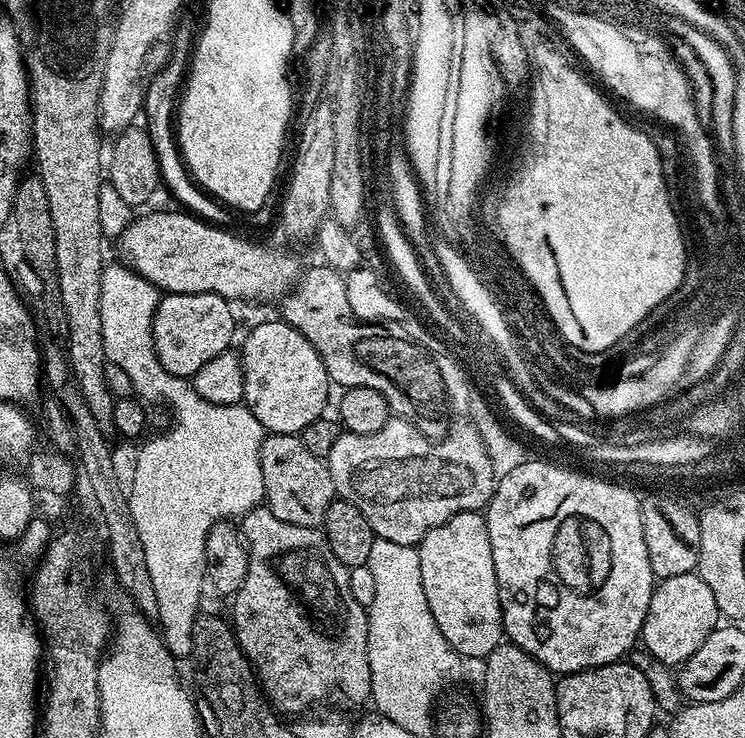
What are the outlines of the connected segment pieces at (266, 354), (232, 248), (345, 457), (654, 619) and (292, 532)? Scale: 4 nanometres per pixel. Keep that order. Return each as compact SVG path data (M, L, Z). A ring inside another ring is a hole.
M282 318L275 319L254 325L244 340L244 348L239 349L244 371L242 403L262 422L265 433L295 436L325 415L330 381L318 350L294 326Z
M187 211L180 212L148 212L145 216L137 215L130 224L122 230L120 236L115 241L116 248L120 251L119 259L123 261L127 267L133 272L137 272L142 278L150 281L155 288L159 288L161 293L171 294L173 292L185 292L186 294L202 294L203 292L217 292L218 295L224 297L229 302L237 302L236 300L273 300L279 301L288 295L290 289L299 281L302 275L302 267L300 268L300 260L292 252L275 252L272 248L267 248L264 244L255 244L252 240L243 240L240 236L235 236L232 232L227 232L227 227L217 226L195 214L189 214Z
M390 418L386 422L386 426L382 426L382 430L378 430L374 434L367 436L366 434L354 434L353 432L341 431L339 438L334 442L334 446L330 450L330 454L326 457L326 463L330 470L330 478L336 487L336 495L339 499L350 502L354 506L358 506L358 510L362 510L362 514L366 518L366 522L370 522L372 533L381 540L389 540L390 542L398 542L399 544L419 545L420 540L433 528L442 522L446 522L454 514L459 512L480 512L485 507L489 499L489 488L491 480L489 480L488 460L485 460L484 450L480 447L477 439L473 434L460 431L456 438L442 442L438 438L429 438L424 433L411 424L409 420L399 418Z
M696 572L678 574L674 578L659 581L652 589L650 606L642 633L643 647L654 658L669 666L679 666L706 642L706 638L718 627L718 613L710 586Z
M257 506L257 507L255 507L255 508L253 508L253 509L252 509L252 511L250 511L250 512L247 512L247 513L246 513L246 514L245 514L245 515L244 515L244 516L243 516L243 517L242 517L242 535L243 535L243 537L244 537L244 542L245 542L245 544L247 544L247 546L248 546L248 565L247 565L247 566L246 566L246 578L245 578L245 579L244 579L244 581L243 581L243 582L242 582L242 586L241 586L241 587L240 587L240 588L239 588L239 589L238 589L238 590L237 590L237 591L236 591L236 594L235 594L235 596L233 596L233 597L231 597L231 600L230 600L230 604L232 604L232 616L231 616L231 615L230 615L230 623L231 623L231 625L232 625L232 631L233 631L233 632L235 632L235 634L236 634L236 640L237 640L237 641L238 641L238 642L239 642L239 644L240 644L240 648L241 648L241 649L242 649L242 650L243 650L243 651L244 651L244 657L246 657L246 658L247 658L247 659L248 659L248 661L249 661L249 662L250 662L250 663L252 663L252 669L254 669L254 671L255 671L255 672L256 672L256 678L257 678L257 680L259 680L259 682L260 682L260 686L261 686L261 688L263 688L263 690L264 690L264 695L265 695L265 696L267 696L267 697L268 697L268 702L269 702L269 704L271 704L271 705L272 705L272 707L273 707L273 709L275 709L275 711L276 711L276 712L277 712L277 713L280 713L280 714L285 714L285 713L284 713L284 712L304 712L304 711L305 711L305 712L304 712L304 713L307 713L307 712L308 712L308 711L309 711L309 710L312 710L312 709L308 709L308 710L307 710L307 708L312 708L312 707L314 707L314 706L315 706L315 704L320 704L320 703L322 703L322 702L323 702L323 700L324 700L324 699L326 699L326 698L327 698L327 696L328 696L328 695L330 695L330 694L331 694L331 692L341 692L341 694L342 694L342 695L344 695L344 696L345 696L345 698L346 698L346 699L348 699L348 700L349 700L349 702L350 702L350 703L352 703L352 704L360 704L360 703L362 703L362 702L363 702L363 700L365 700L365 701L367 701L367 700L368 700L368 699L369 699L369 697L371 697L371 694L372 694L372 687L371 687L371 686L370 686L370 662L369 662L369 661L368 661L368 609L366 609L366 608L364 608L364 607L363 607L363 606L362 606L362 605L360 605L360 603L359 603L359 602L358 602L358 598L354 598L354 594L350 594L350 569L349 569L349 568L348 568L348 567L347 567L347 566L346 566L346 565L344 565L344 564L343 564L343 563L342 563L342 562L338 562L338 558L334 558L334 550L330 550L330 542L329 542L329 541L328 541L328 540L327 540L327 538L326 538L326 537L324 537L324 534L323 534L323 531L321 531L321 529L320 529L320 528L307 528L307 527L306 527L306 526L294 526L294 525L293 525L293 524L291 524L291 523L290 523L290 522L282 522L282 518L274 518L274 514L273 514L273 513L272 513L272 512L271 512L271 511L270 511L270 510L269 510L269 509L268 509L268 508L267 508L267 506Z

